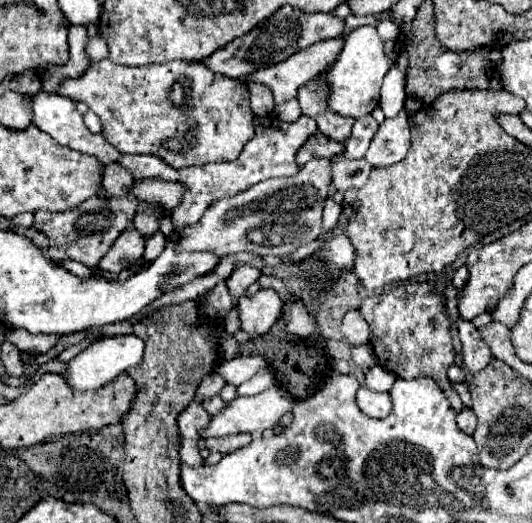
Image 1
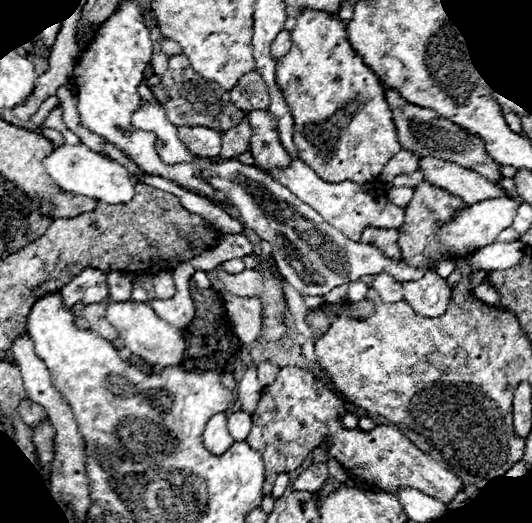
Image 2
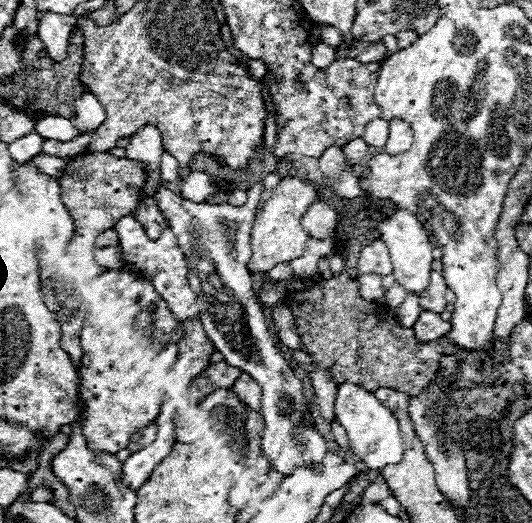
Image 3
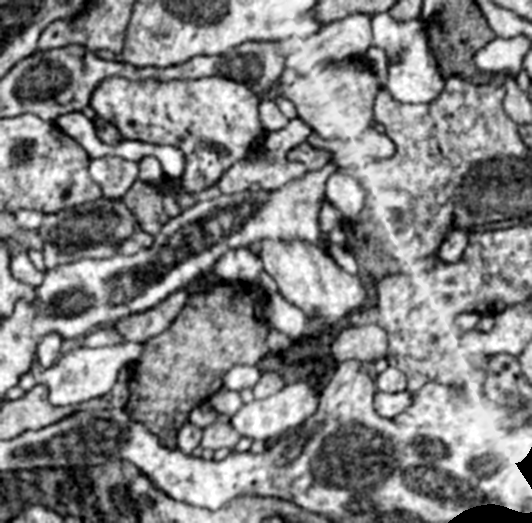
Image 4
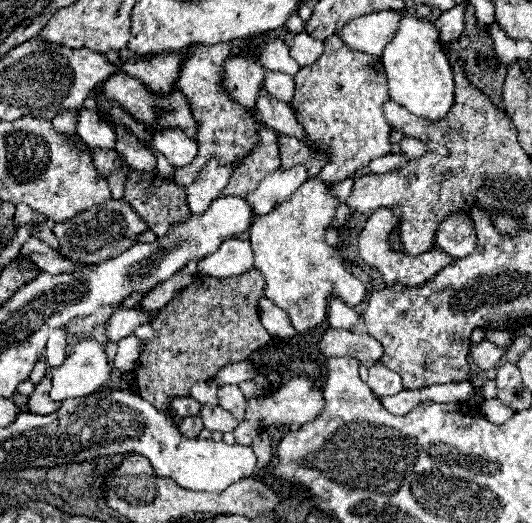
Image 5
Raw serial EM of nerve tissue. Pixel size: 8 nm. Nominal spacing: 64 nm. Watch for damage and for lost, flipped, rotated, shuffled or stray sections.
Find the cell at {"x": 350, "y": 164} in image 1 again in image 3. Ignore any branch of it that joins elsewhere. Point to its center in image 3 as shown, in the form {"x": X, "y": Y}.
{"x": 169, "y": 170}

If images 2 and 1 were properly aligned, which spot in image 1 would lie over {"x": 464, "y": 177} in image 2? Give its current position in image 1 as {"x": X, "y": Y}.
{"x": 314, "y": 52}

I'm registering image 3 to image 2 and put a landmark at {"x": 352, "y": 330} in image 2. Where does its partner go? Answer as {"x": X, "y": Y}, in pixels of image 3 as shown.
{"x": 223, "y": 156}

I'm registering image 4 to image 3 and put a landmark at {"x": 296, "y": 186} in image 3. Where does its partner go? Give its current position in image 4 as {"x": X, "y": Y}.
{"x": 350, "y": 299}

